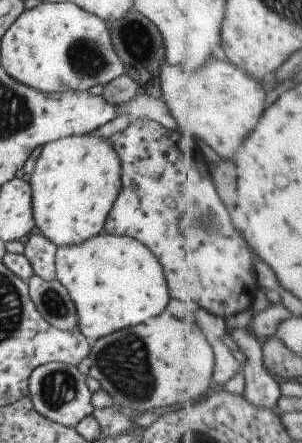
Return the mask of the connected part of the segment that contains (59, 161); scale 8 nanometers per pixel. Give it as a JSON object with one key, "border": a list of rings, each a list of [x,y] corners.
{"border":[[[95,131],[60,138],[42,145],[42,151],[36,160],[30,179],[32,215],[36,221],[36,230],[58,248],[82,243],[103,232],[106,217],[122,189],[121,179],[122,163],[116,149],[112,147],[108,137],[100,137]]]}

